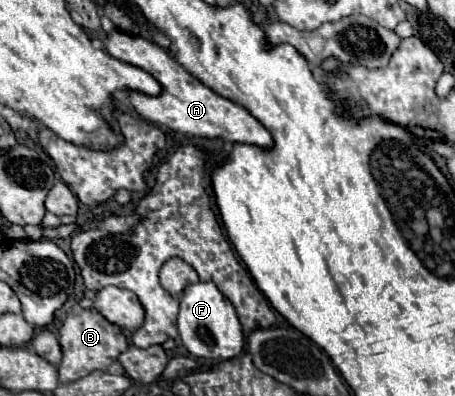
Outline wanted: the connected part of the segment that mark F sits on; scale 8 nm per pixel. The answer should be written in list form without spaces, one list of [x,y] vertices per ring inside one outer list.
[[[197,282],[185,288],[177,316],[177,328],[183,346],[197,358],[231,360],[243,350],[243,332],[233,304],[217,290],[213,282]]]

